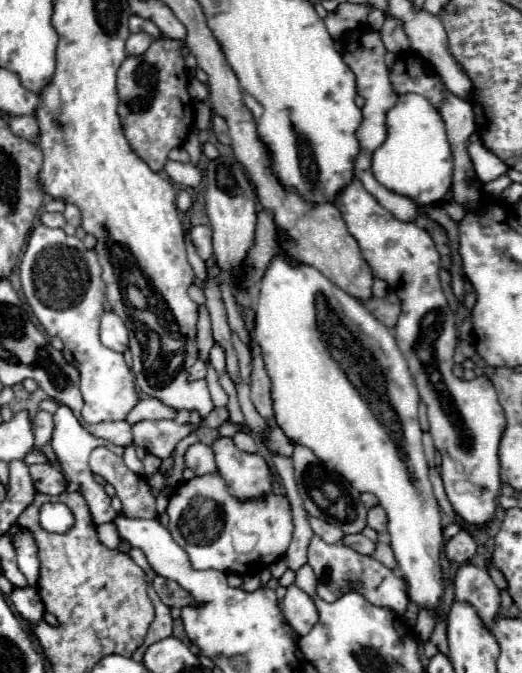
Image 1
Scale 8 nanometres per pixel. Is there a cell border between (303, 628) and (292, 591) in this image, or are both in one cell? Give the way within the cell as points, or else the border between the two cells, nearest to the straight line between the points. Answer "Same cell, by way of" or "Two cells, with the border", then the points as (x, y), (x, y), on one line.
Same cell, by way of (301, 626)

